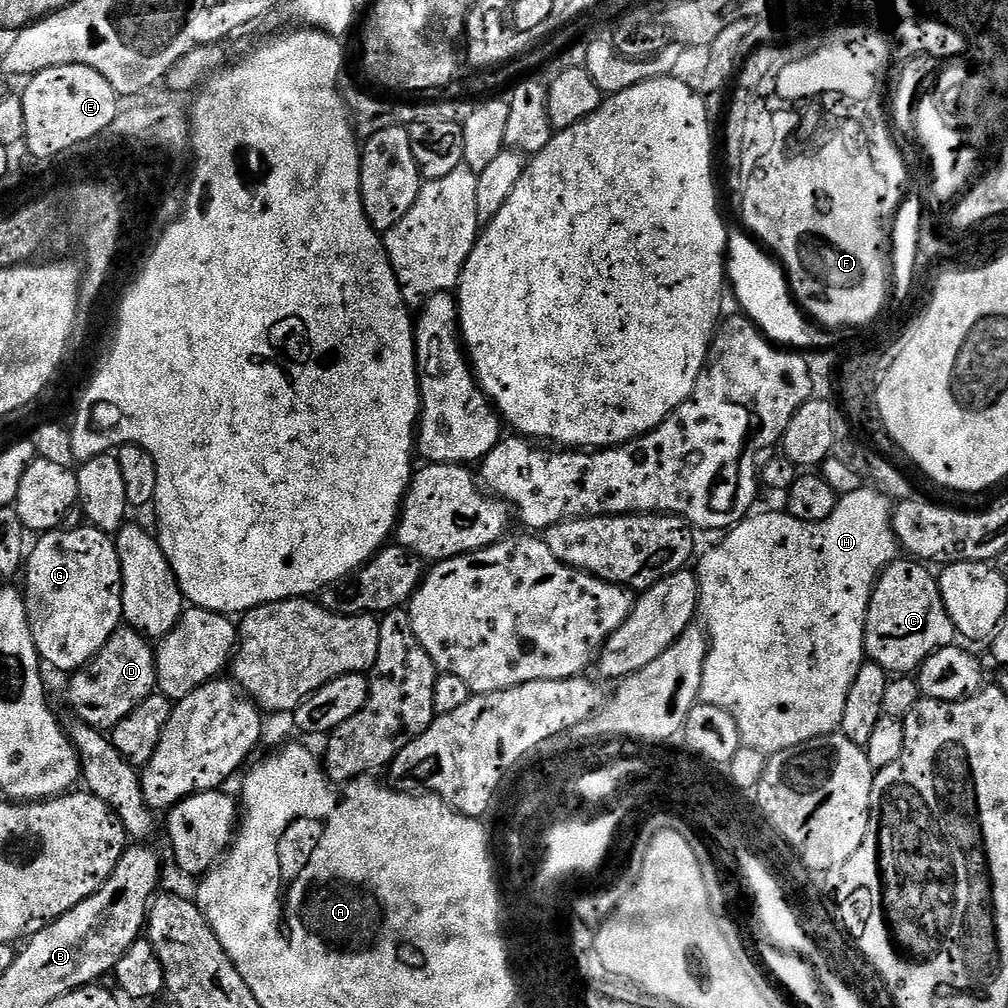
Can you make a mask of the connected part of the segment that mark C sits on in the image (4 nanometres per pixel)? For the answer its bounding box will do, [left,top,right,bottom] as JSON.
[864,559,958,674]

